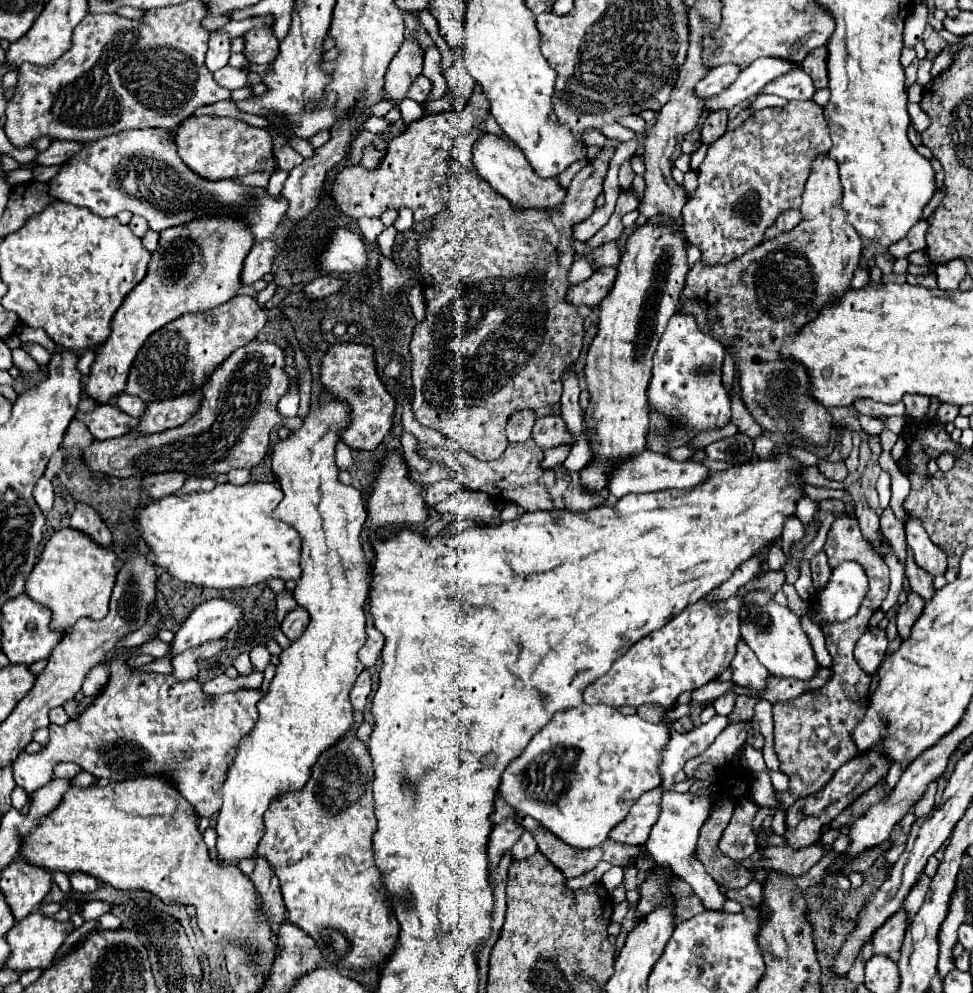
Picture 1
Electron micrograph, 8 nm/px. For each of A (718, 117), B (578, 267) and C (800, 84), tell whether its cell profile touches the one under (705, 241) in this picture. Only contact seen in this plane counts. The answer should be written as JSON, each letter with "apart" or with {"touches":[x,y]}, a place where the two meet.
{"A":{"touches":[717,138]},"B":"apart","C":{"touches":[800,100]}}

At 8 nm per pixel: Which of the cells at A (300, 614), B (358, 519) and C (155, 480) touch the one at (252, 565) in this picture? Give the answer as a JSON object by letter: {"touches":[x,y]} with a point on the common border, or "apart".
{"A":"apart","B":{"touches":[292,526]},"C":{"touches":[163,496]}}

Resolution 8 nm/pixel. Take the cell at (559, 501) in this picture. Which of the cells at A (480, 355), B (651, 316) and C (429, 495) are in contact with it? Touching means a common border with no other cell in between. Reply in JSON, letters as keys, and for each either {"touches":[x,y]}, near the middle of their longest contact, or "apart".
{"A":{"touches":[479,458]},"B":{"touches":[587,488]},"C":{"touches":[456,482]}}

